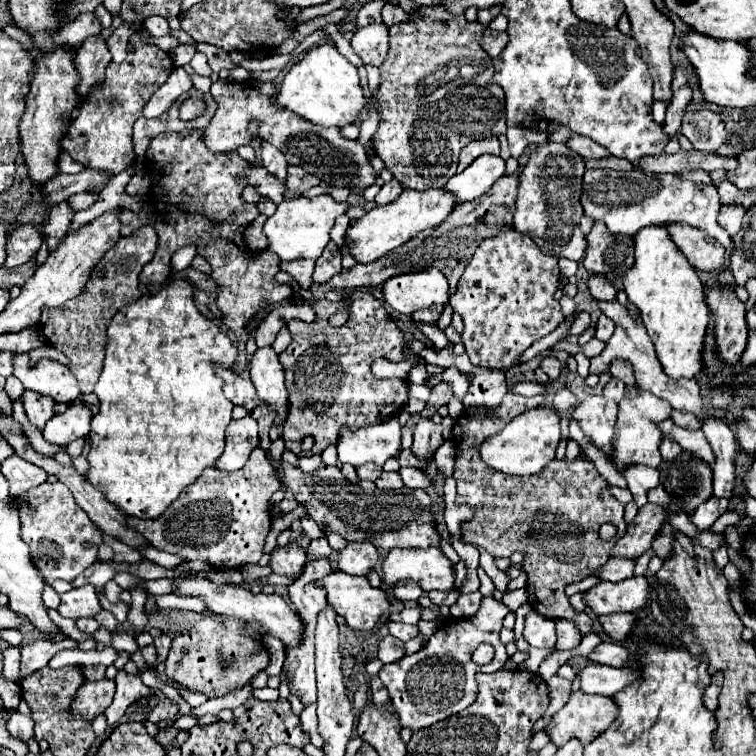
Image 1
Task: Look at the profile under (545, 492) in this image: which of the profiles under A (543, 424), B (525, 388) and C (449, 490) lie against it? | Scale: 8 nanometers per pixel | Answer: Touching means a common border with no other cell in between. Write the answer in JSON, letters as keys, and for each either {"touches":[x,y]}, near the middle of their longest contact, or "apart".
{"A":{"touches":[499,470]},"B":{"touches":[526,396]},"C":{"touches":[456,488]}}

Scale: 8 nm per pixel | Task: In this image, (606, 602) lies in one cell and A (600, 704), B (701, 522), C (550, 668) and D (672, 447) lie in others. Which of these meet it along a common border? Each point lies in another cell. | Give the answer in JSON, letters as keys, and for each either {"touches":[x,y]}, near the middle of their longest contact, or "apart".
{"A":"apart","B":"apart","C":"apart","D":"apart"}

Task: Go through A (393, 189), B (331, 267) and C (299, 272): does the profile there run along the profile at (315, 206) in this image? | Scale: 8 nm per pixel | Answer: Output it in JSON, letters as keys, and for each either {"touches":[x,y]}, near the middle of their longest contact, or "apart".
{"A":"apart","B":{"touches":[323,250]},"C":{"touches":[298,258]}}

